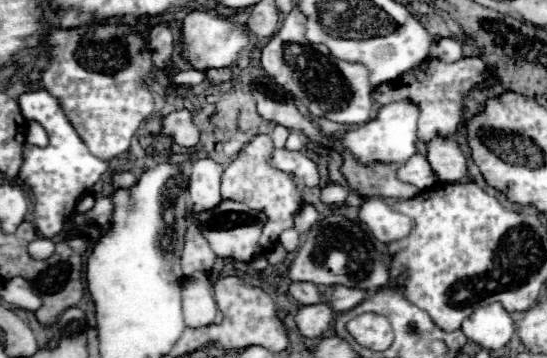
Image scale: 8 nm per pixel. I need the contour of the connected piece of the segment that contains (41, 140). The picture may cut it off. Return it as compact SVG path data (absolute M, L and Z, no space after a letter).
M27 122L27 142L35 146L47 146L47 134L39 122Z

